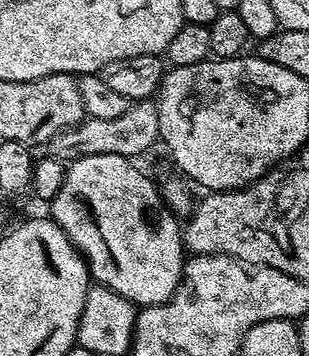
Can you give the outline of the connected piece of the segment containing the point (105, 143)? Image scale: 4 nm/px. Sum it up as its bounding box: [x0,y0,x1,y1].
[44,99,160,162]

